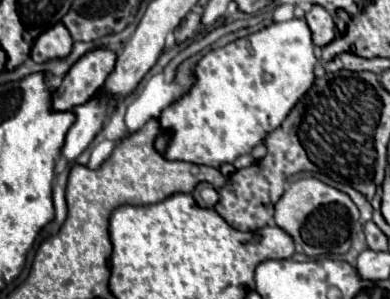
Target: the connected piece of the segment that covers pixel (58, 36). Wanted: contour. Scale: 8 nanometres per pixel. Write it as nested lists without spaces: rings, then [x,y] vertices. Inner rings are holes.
[[[55,23],[45,33],[41,33],[31,49],[31,59],[35,63],[43,63],[47,59],[65,57],[71,51],[71,35],[63,23]]]

